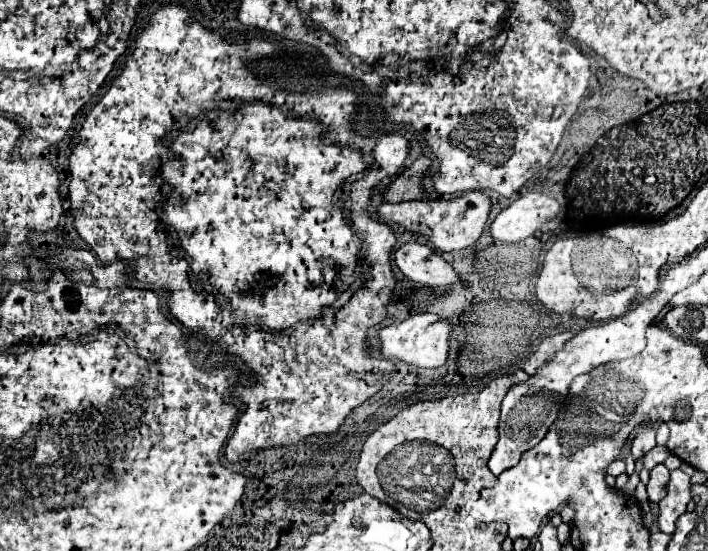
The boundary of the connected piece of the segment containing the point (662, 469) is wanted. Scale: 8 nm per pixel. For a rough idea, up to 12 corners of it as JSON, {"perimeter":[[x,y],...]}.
{"perimeter":[[657,465],[647,485],[649,503],[665,497],[669,469]]}

